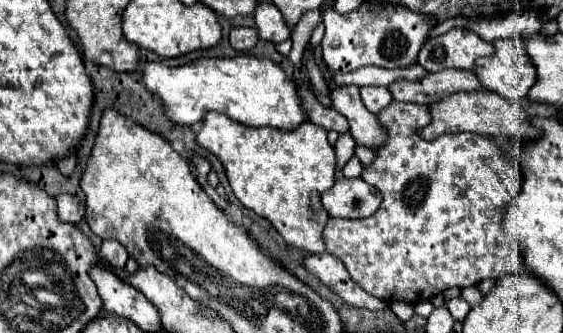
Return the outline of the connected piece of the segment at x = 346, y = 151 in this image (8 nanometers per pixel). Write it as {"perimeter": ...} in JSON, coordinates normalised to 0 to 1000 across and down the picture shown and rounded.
{"perimeter":[[[618,396],[600,414],[600,426],[593,438],[597,480],[600,480],[600,511],[607,511],[607,498],[618,486],[618,474],[629,462],[629,438],[632,438],[632,426],[629,426],[629,414]]]}

